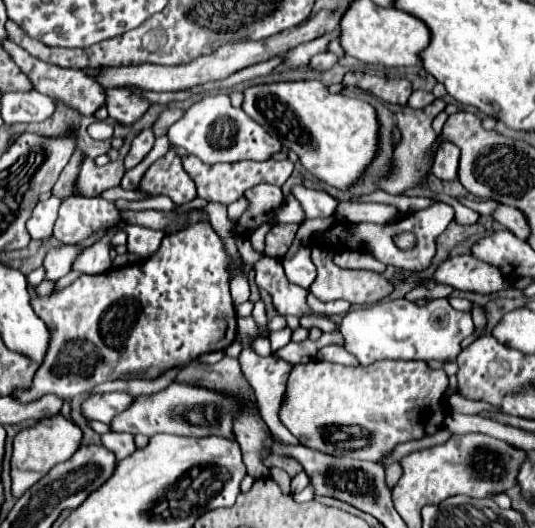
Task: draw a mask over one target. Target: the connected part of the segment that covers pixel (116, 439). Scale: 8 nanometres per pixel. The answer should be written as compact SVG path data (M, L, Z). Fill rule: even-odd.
M105 433L101 435L101 445L109 447L109 451L113 451L119 459L125 459L127 455L131 455L136 450L133 437L127 433Z

